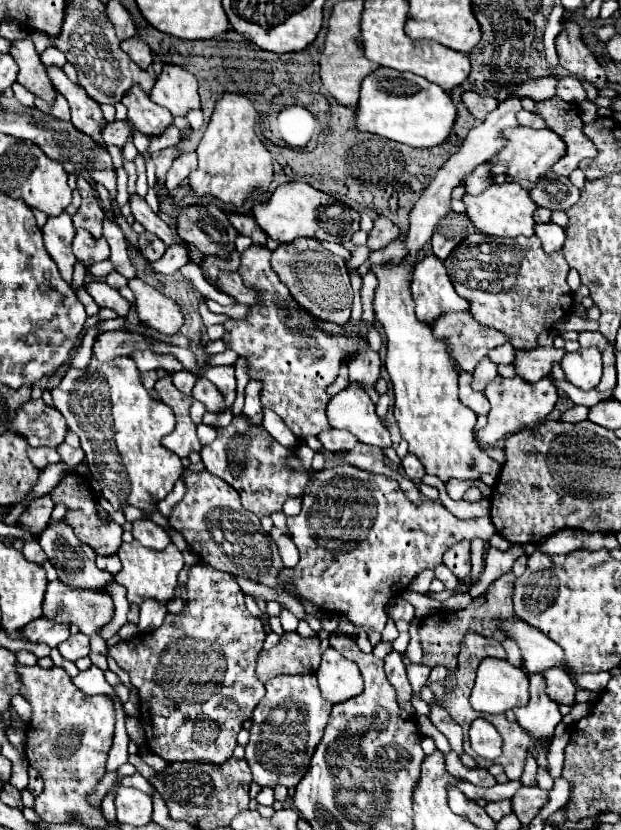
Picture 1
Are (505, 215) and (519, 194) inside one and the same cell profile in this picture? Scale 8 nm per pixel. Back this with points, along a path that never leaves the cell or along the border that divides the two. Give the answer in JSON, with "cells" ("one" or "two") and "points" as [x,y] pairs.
{"cells":"one","points":[[514,206]]}

